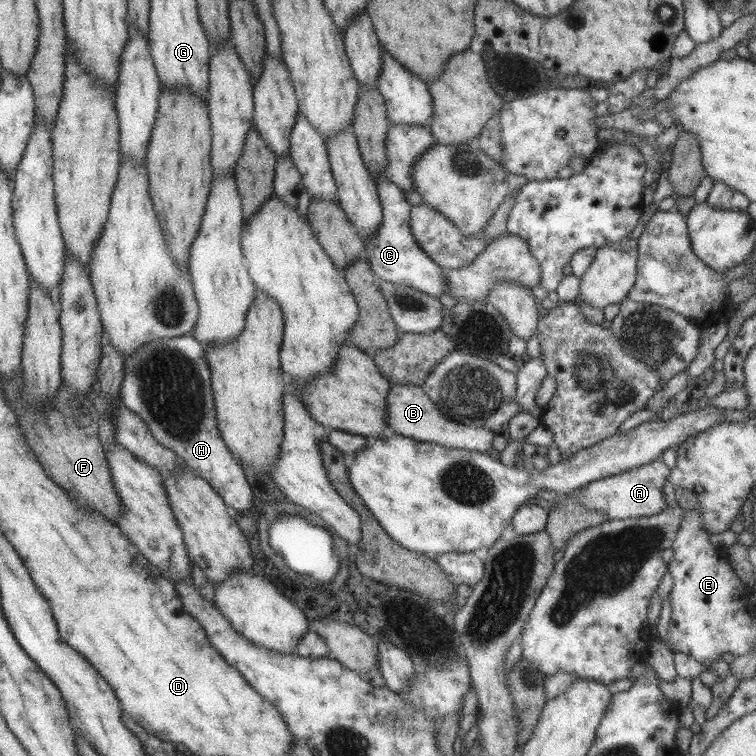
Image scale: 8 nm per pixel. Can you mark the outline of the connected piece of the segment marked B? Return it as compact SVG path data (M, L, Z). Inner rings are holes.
M390 383L386 397L386 424L389 427L389 433L415 438L419 442L433 442L433 444L439 444L444 448L469 450L477 453L489 453L492 449L493 436L497 434L497 432L485 428L465 426L462 423L448 420L420 386L399 383Z

